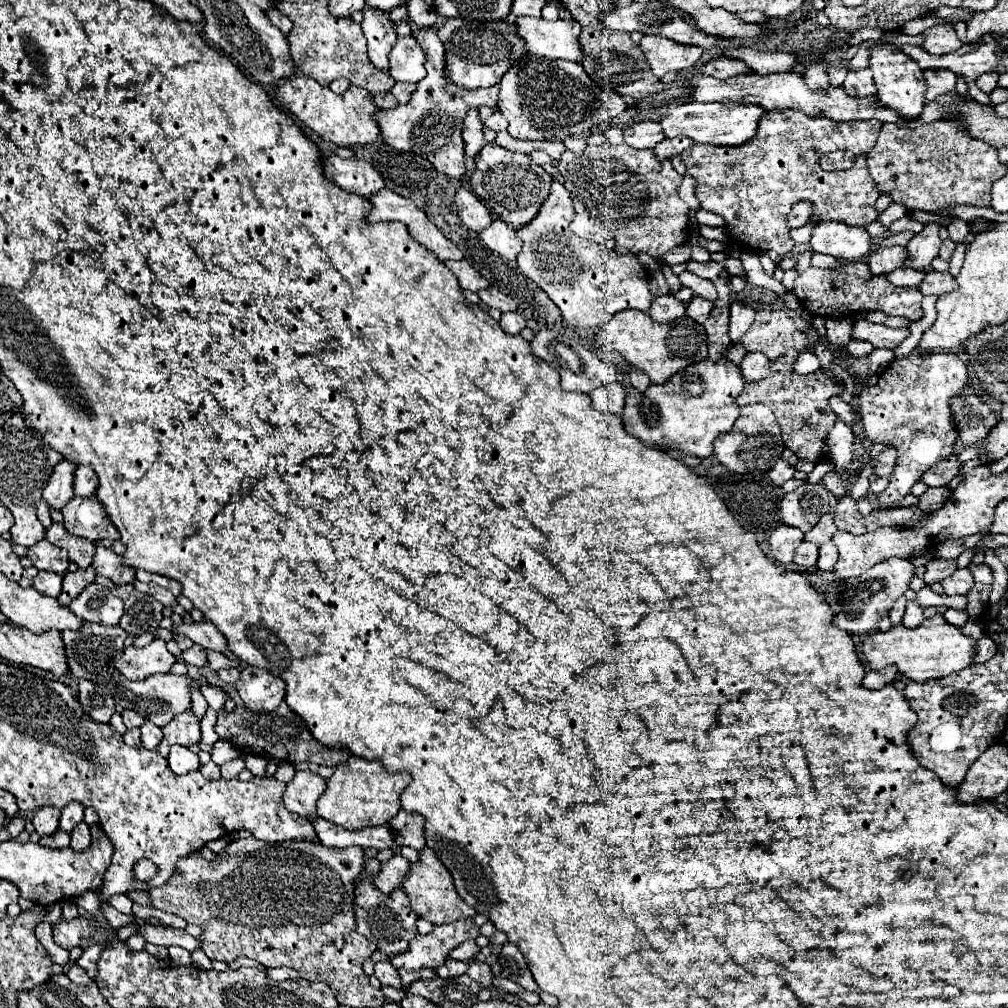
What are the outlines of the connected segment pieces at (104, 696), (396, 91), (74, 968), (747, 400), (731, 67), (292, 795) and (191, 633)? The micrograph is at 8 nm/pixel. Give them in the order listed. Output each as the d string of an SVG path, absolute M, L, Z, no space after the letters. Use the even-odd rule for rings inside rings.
M80 680L78 700L80 700L84 712L96 722L110 722L112 714L116 712L114 698L100 686L92 684L90 680Z
M398 82L398 84L394 84L394 88L392 88L390 92L396 96L396 100L398 100L400 104L406 104L406 102L410 100L410 94L414 92L414 88L416 88L414 84L400 84L400 82Z
M72 964L72 966L68 968L66 976L68 976L72 982L76 982L76 984L88 984L88 982L90 982L86 970L84 970L82 966L78 966L78 964Z
M786 352L782 356L782 360L772 362L772 372L768 378L760 380L760 382L748 382L744 386L744 390L740 392L740 396L736 398L738 406L746 406L752 402L762 402L766 404L774 414L776 420L782 428L782 438L784 444L802 460L810 460L816 462L818 460L818 452L822 450L822 440L828 436L828 432L832 430L836 416L832 414L832 408L826 406L830 396L843 394L845 384L840 382L836 384L829 380L824 372L813 372L806 376L796 376L792 372L792 364L796 362L798 352ZM806 424L810 430L806 430Z
M718 56L710 62L706 62L702 66L702 72L704 74L710 74L714 78L720 78L720 80L728 80L736 74L751 74L753 71L742 64L742 60L736 60L736 58L728 58L728 56Z
M296 772L294 780L288 782L282 800L290 812L302 818L310 818L310 816L318 816L316 800L324 790L326 790L326 780L322 776L312 772Z
M208 620L204 622L194 622L194 624L182 624L182 626L174 626L172 628L174 634L184 634L188 636L194 644L204 646L206 650L216 650L216 652L228 652L228 644L226 638L222 636L222 632L216 630L216 626Z

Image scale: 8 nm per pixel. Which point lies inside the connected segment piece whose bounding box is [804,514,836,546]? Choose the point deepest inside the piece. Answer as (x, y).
(822, 532)

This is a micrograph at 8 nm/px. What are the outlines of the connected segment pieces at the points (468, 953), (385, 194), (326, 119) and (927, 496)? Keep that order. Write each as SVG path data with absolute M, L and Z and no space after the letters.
M466 942L466 944L460 944L458 948L454 948L454 952L450 952L450 958L454 958L454 960L464 960L464 962L468 962L470 958L474 958L476 954L480 952L480 948L478 948L478 944L476 942Z
M388 188L374 194L370 198L372 212L368 214L368 222L384 222L398 220L404 222L414 240L418 240L426 250L430 250L440 262L446 260L462 260L462 252L456 244L452 244L436 224L410 200Z
M296 74L278 84L278 100L292 114L296 114L298 120L318 132L320 138L338 146L364 146L380 138L380 126L374 118L376 112L380 112L380 106L364 88L350 86L344 94L334 94L328 86L322 86L304 74Z
M928 488L918 498L918 510L922 510L922 512L934 512L934 510L938 510L946 502L948 494L950 494L948 488Z

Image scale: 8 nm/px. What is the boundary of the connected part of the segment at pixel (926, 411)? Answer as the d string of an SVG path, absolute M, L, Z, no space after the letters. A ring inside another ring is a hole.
M914 348L906 358L894 358L882 372L876 386L864 386L858 396L864 434L872 442L886 442L896 448L898 460L890 484L878 494L880 506L900 502L922 472L952 454L958 434L950 424L950 398L968 384L968 368L952 352L920 352Z

